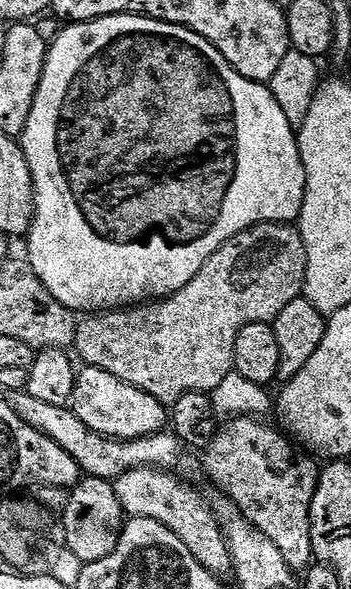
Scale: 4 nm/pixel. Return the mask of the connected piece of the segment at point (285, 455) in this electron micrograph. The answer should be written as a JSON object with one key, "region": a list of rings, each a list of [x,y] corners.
{"region":[[[239,415],[210,440],[204,452],[206,468],[215,482],[234,499],[235,506],[242,511],[239,513],[276,542],[288,566],[301,570],[312,561],[310,507],[320,468],[315,457],[291,443],[277,427],[269,428],[254,419]]]}

